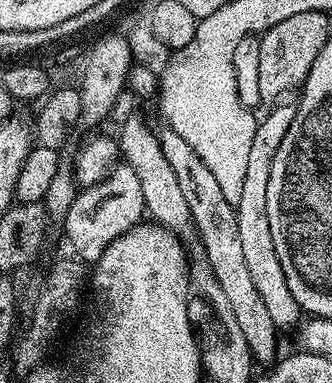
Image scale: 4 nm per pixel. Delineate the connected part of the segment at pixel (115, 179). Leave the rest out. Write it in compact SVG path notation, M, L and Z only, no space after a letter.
M118 163L97 184L82 187L73 199L71 210L67 210L63 227L65 236L73 247L72 255L86 265L96 264L103 250L107 250L107 246L111 246L115 238L127 234L127 230L142 223L145 215L143 190L139 187L139 178L135 178L135 172L129 164Z

